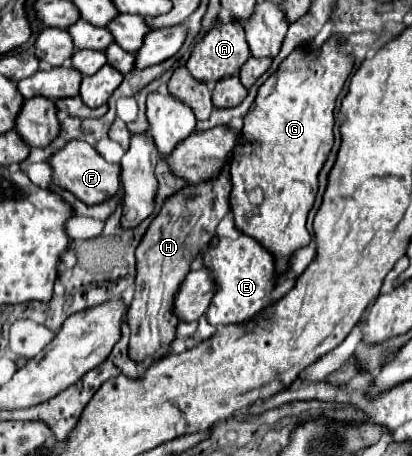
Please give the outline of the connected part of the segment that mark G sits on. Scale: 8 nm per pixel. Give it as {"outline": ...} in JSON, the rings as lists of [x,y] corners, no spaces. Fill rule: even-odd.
{"outline":[[[328,39],[322,47],[322,53],[314,59],[308,57],[306,51],[298,49],[286,61],[282,61],[276,73],[272,73],[262,83],[254,101],[256,107],[244,117],[240,143],[236,145],[230,161],[230,207],[236,219],[236,227],[240,227],[240,231],[246,235],[256,237],[274,255],[276,275],[286,273],[290,267],[290,257],[312,241],[310,233],[306,233],[306,215],[316,199],[318,171],[322,169],[326,155],[334,143],[334,105],[344,87],[344,81],[352,71],[352,63],[354,59],[350,55],[338,53],[336,39]],[[256,187],[260,187],[264,193],[264,201],[260,205],[252,205],[248,201],[248,193],[252,193]]]}

